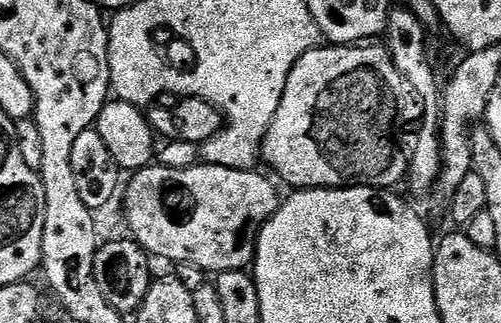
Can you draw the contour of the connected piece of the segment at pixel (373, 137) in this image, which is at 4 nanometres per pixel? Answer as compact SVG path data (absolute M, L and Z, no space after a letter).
M327 43L310 49L297 59L293 71L289 71L285 95L281 95L281 107L277 107L277 115L273 115L273 123L269 123L269 131L265 131L263 136L261 158L280 182L283 180L285 184L292 185L290 188L295 191L349 189L352 185L390 190L407 175L409 153L406 148L399 149L395 132L399 129L399 100L408 93L406 79L397 71L382 44Z

